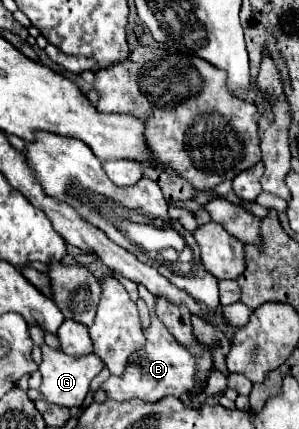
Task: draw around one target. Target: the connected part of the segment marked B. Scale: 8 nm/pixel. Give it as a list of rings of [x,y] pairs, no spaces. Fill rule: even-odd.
[[[152,317],[152,325],[150,329],[144,331],[146,335],[146,345],[142,351],[134,353],[124,377],[110,377],[102,389],[116,401],[128,401],[128,399],[144,399],[148,403],[156,403],[162,397],[180,397],[182,393],[188,393],[196,381],[194,381],[194,373],[196,373],[196,357],[192,357],[192,353],[188,353],[176,339],[174,335],[164,327],[164,323],[156,317]]]

